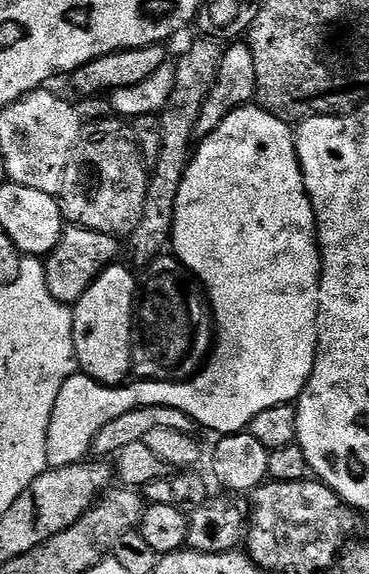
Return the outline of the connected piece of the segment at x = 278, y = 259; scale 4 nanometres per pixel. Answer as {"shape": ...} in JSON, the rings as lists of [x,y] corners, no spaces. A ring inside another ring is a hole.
{"shape":[[[243,106],[236,108],[234,111],[223,117],[221,121],[213,125],[212,130],[206,136],[206,141],[202,145],[195,147],[193,149],[192,155],[189,157],[188,163],[186,165],[186,170],[182,174],[182,181],[178,186],[178,193],[176,194],[176,200],[174,202],[174,223],[170,226],[169,239],[172,241],[172,248],[174,244],[173,255],[176,257],[179,265],[187,273],[191,272],[196,279],[202,280],[202,284],[206,287],[206,292],[204,291],[205,299],[208,301],[208,307],[212,313],[212,324],[216,329],[216,339],[212,344],[212,351],[208,357],[208,363],[195,375],[193,378],[183,378],[177,382],[173,380],[143,380],[140,386],[134,392],[134,396],[75,396],[75,394],[69,394],[64,398],[56,398],[58,407],[52,412],[52,419],[54,419],[54,425],[48,426],[48,438],[46,439],[46,462],[50,468],[63,468],[64,466],[72,466],[73,464],[83,463],[87,459],[88,453],[91,451],[96,434],[100,430],[104,430],[104,426],[108,426],[108,422],[112,422],[112,418],[120,418],[120,414],[128,414],[128,410],[136,410],[137,408],[174,408],[178,412],[183,412],[184,415],[189,416],[191,420],[194,421],[195,425],[207,428],[210,432],[218,432],[222,436],[230,436],[233,432],[244,432],[247,431],[252,422],[252,418],[256,418],[256,414],[260,414],[260,410],[268,410],[268,406],[280,406],[281,404],[294,404],[298,397],[301,396],[302,392],[306,388],[306,383],[308,378],[312,374],[314,369],[314,355],[318,349],[318,305],[316,303],[318,298],[318,277],[320,275],[320,257],[318,255],[318,246],[316,243],[316,229],[314,227],[314,211],[310,208],[310,199],[306,196],[306,188],[302,184],[302,168],[298,165],[298,155],[294,150],[294,135],[292,133],[292,128],[289,123],[280,118],[276,118],[272,114],[268,114],[263,110],[263,108],[257,106]]]}

